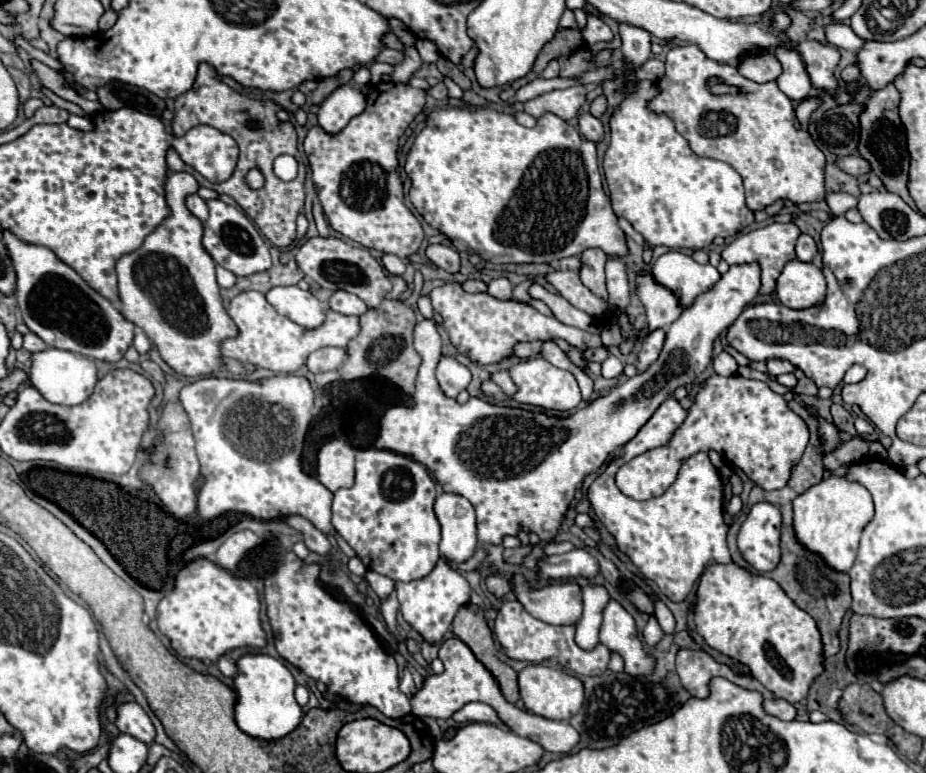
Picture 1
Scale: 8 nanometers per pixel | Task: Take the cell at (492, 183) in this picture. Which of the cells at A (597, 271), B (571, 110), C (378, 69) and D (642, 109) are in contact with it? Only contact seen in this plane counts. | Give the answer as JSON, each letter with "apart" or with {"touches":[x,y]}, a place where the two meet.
{"A":{"touches":[599,248]},"B":{"touches":[556,115]},"C":"apart","D":{"touches":[612,208]}}

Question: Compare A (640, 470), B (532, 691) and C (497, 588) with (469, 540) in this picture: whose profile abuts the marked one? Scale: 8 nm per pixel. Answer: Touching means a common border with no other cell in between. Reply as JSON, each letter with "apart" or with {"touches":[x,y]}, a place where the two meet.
{"A":"apart","B":"apart","C":"apart"}

